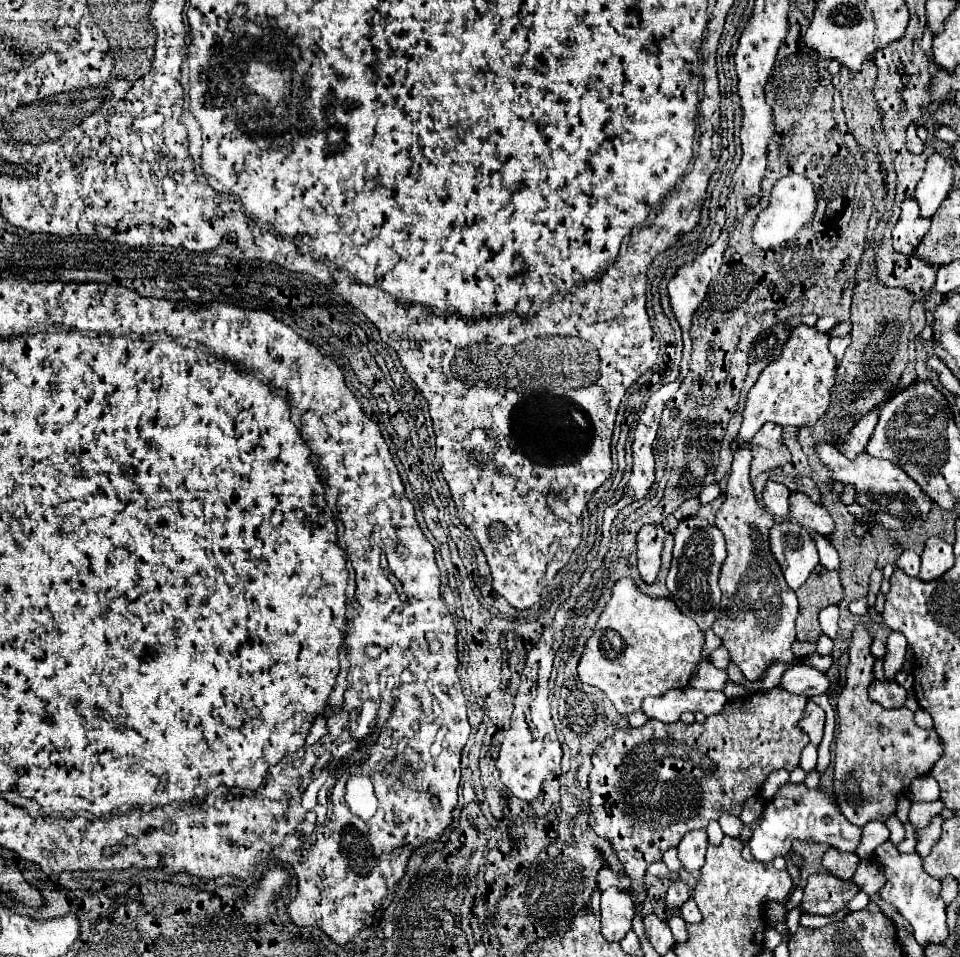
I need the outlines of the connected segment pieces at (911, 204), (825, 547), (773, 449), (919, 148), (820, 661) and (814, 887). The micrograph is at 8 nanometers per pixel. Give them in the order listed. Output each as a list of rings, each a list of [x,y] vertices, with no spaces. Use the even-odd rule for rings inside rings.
[[[907,198],[901,204],[901,216],[893,228],[893,248],[899,254],[911,256],[921,242],[921,238],[927,234],[931,226],[929,218],[919,216],[917,202],[913,198]]]
[[[815,536],[813,542],[817,544],[819,564],[823,564],[823,568],[827,568],[827,570],[837,570],[839,568],[839,556],[837,556],[837,550],[833,548],[833,544],[829,542],[829,538],[827,536]]]
[[[765,424],[753,440],[749,440],[749,450],[753,454],[751,460],[751,478],[757,478],[761,472],[769,472],[777,466],[783,466],[789,462],[791,454],[781,444],[781,426],[777,424]]]
[[[909,124],[909,128],[905,130],[905,138],[907,138],[905,146],[907,146],[909,152],[913,152],[913,154],[923,154],[923,142],[917,138],[915,130],[917,130],[917,126],[915,126],[915,124]]]
[[[811,654],[811,656],[805,656],[803,658],[803,664],[807,664],[807,666],[813,666],[813,668],[817,668],[817,670],[829,670],[829,666],[831,666],[831,656],[821,656],[821,654]]]
[[[811,874],[807,886],[803,888],[803,900],[799,902],[801,912],[829,916],[849,904],[849,900],[859,892],[855,882],[845,882],[833,874]]]

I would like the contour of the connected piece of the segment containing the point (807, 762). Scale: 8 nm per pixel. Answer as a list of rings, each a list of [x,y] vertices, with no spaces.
[[[807,744],[801,752],[801,764],[799,764],[807,774],[815,770],[817,766],[817,748],[813,744]]]

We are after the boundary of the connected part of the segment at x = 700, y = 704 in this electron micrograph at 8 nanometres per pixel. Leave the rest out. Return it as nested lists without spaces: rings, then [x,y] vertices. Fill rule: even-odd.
[[[685,688],[685,690],[669,690],[661,698],[647,698],[641,710],[647,718],[655,718],[661,722],[677,722],[683,712],[699,710],[705,716],[709,716],[719,714],[725,704],[727,696],[723,692]]]

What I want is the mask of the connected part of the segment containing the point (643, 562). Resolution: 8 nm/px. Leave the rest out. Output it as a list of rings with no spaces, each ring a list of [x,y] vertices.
[[[643,526],[637,534],[637,570],[645,584],[653,584],[661,566],[663,526]]]

